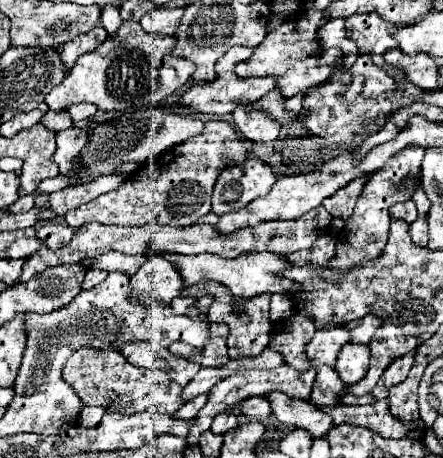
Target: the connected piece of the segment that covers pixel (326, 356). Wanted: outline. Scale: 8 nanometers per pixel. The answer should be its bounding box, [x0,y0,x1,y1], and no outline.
[305,326,349,368]

